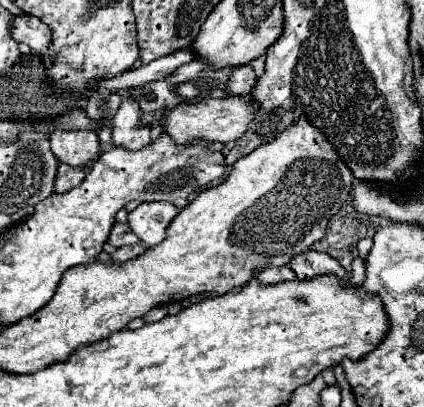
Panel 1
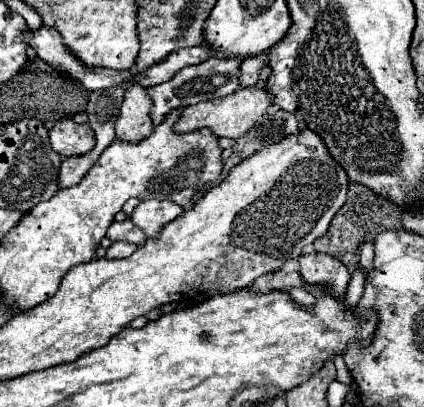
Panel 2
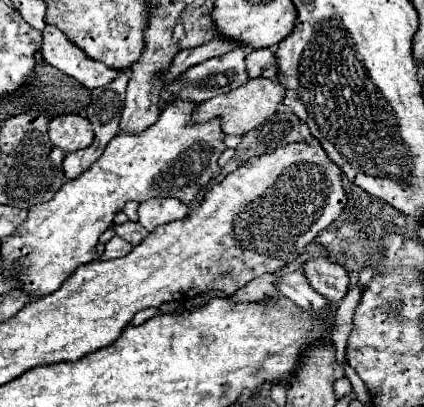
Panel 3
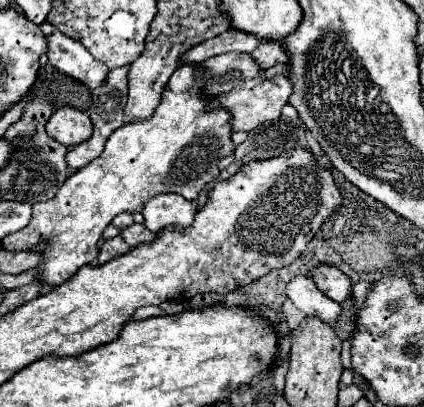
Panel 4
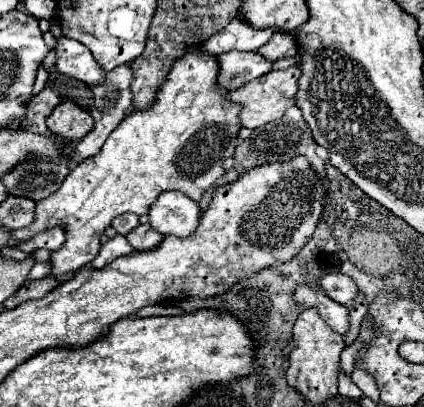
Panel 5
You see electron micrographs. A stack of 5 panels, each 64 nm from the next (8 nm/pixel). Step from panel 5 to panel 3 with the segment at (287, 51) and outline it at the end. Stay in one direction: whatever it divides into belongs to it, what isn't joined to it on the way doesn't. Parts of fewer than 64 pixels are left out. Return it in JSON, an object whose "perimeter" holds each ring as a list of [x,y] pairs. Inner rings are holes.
{"perimeter":[[[262,48],[262,50],[252,50],[248,56],[246,56],[246,68],[248,68],[248,76],[250,78],[258,78],[266,68],[274,66],[276,60],[274,60],[274,52],[268,48]]]}

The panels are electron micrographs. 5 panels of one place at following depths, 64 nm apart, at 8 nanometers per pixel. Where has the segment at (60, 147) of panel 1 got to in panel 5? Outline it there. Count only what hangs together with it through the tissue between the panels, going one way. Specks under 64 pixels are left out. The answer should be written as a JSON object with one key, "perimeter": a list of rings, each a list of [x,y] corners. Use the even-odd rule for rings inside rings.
{"perimeter":[[[64,100],[48,116],[48,130],[68,142],[82,140],[94,128],[92,116],[80,106]]]}

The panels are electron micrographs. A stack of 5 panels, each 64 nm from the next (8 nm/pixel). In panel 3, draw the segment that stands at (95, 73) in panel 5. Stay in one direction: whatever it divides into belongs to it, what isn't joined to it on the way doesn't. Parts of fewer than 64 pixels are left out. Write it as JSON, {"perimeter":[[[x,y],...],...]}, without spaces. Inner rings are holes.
{"perimeter":[[[46,25],[42,30],[42,42],[40,42],[40,54],[44,56],[44,62],[58,68],[60,72],[76,78],[82,86],[94,90],[100,86],[110,84],[116,80],[118,72],[88,60],[88,56],[75,44],[72,44],[66,36],[54,25]]]}

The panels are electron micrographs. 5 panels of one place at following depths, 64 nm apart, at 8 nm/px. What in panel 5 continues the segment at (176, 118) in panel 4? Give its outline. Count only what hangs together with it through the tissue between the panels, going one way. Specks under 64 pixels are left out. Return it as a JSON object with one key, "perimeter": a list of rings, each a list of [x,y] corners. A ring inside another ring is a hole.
{"perimeter":[[[190,48],[172,66],[170,76],[166,76],[156,94],[156,104],[148,112],[126,116],[96,156],[78,164],[52,196],[36,202],[34,222],[14,230],[8,246],[30,240],[44,228],[62,226],[66,240],[50,256],[50,276],[60,278],[80,270],[98,256],[100,236],[116,216],[124,212],[146,214],[150,204],[166,190],[178,190],[198,202],[224,174],[222,162],[234,156],[240,130],[240,106],[228,102],[228,92],[216,86],[216,76],[216,56]]]}

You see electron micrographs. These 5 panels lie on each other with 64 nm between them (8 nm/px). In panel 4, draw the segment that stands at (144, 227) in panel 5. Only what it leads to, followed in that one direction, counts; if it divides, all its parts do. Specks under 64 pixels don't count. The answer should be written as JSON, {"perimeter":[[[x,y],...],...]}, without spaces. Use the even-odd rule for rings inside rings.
{"perimeter":[[[132,224],[132,226],[124,228],[124,230],[120,230],[120,236],[134,248],[138,244],[152,242],[154,232],[148,232],[148,228],[144,228],[144,224]]]}

